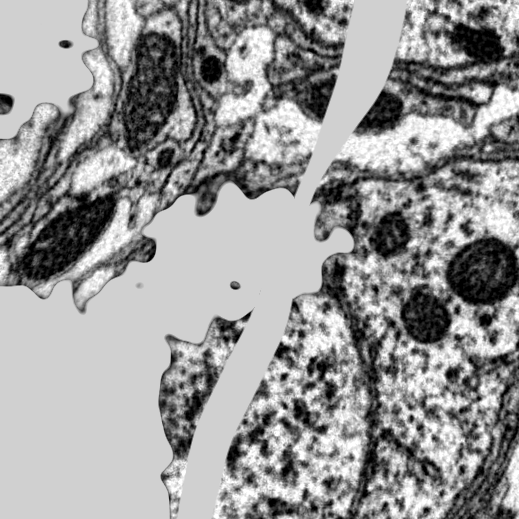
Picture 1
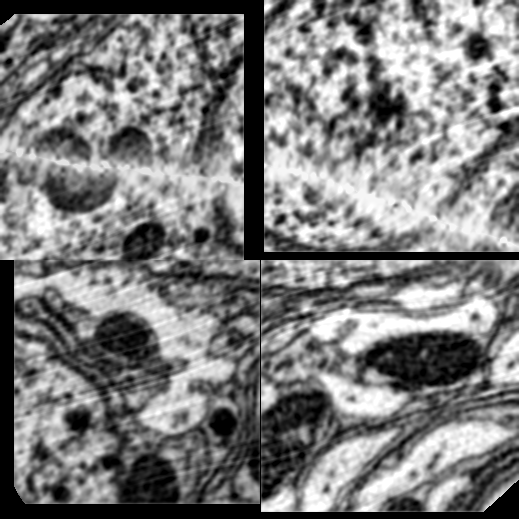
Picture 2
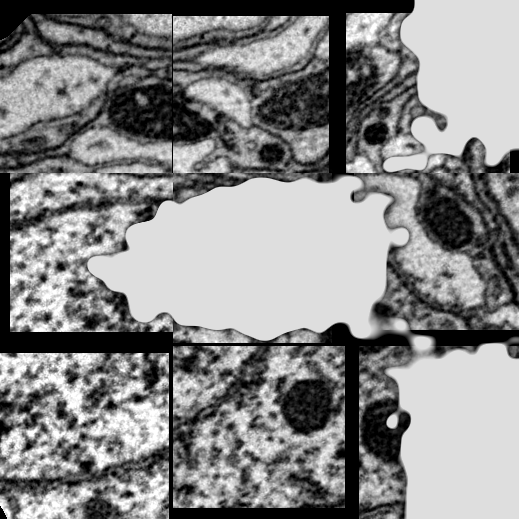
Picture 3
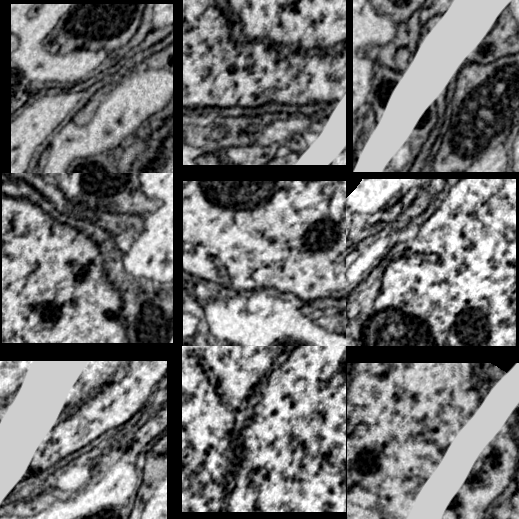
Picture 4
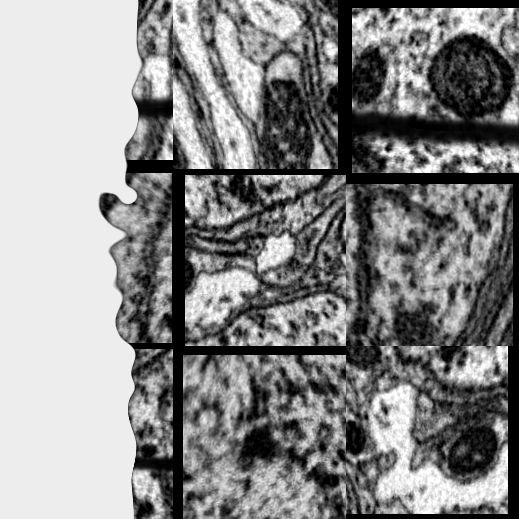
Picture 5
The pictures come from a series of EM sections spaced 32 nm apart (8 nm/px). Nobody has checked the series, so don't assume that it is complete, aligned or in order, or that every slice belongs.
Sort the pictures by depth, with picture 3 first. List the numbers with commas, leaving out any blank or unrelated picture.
3, 1, 2, 5, 4

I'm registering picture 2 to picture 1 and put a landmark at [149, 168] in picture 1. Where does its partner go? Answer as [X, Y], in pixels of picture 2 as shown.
[307, 362]

